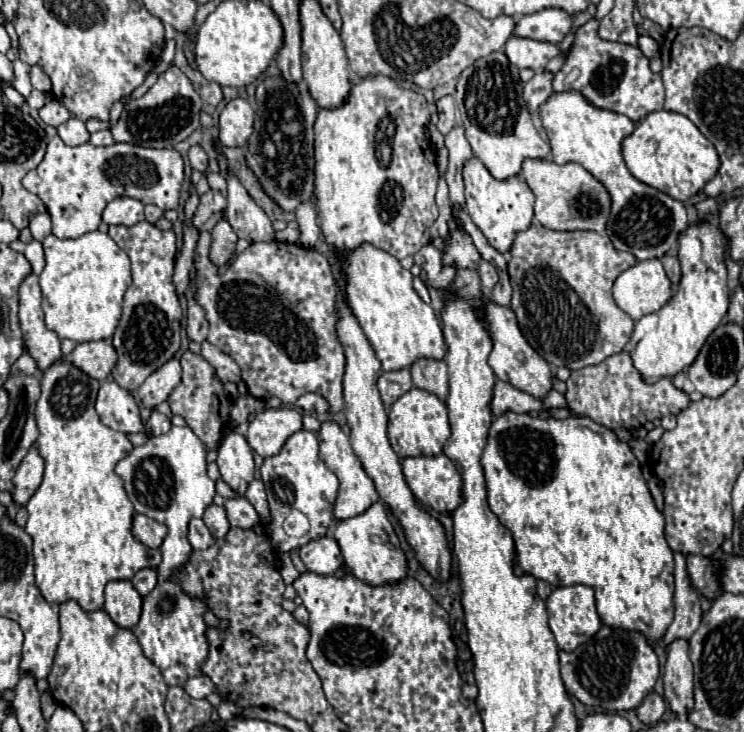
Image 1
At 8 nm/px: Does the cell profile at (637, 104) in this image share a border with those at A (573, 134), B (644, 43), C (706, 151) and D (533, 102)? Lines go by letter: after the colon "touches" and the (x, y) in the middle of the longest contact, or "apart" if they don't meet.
A: touches (594, 105)
B: touches (643, 53)
C: touches (648, 115)
D: touches (551, 84)

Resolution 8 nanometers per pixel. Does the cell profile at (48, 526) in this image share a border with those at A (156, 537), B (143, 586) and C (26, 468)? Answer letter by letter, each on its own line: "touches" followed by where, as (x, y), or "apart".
A: touches (137, 539)
B: touches (143, 569)
C: touches (43, 473)

